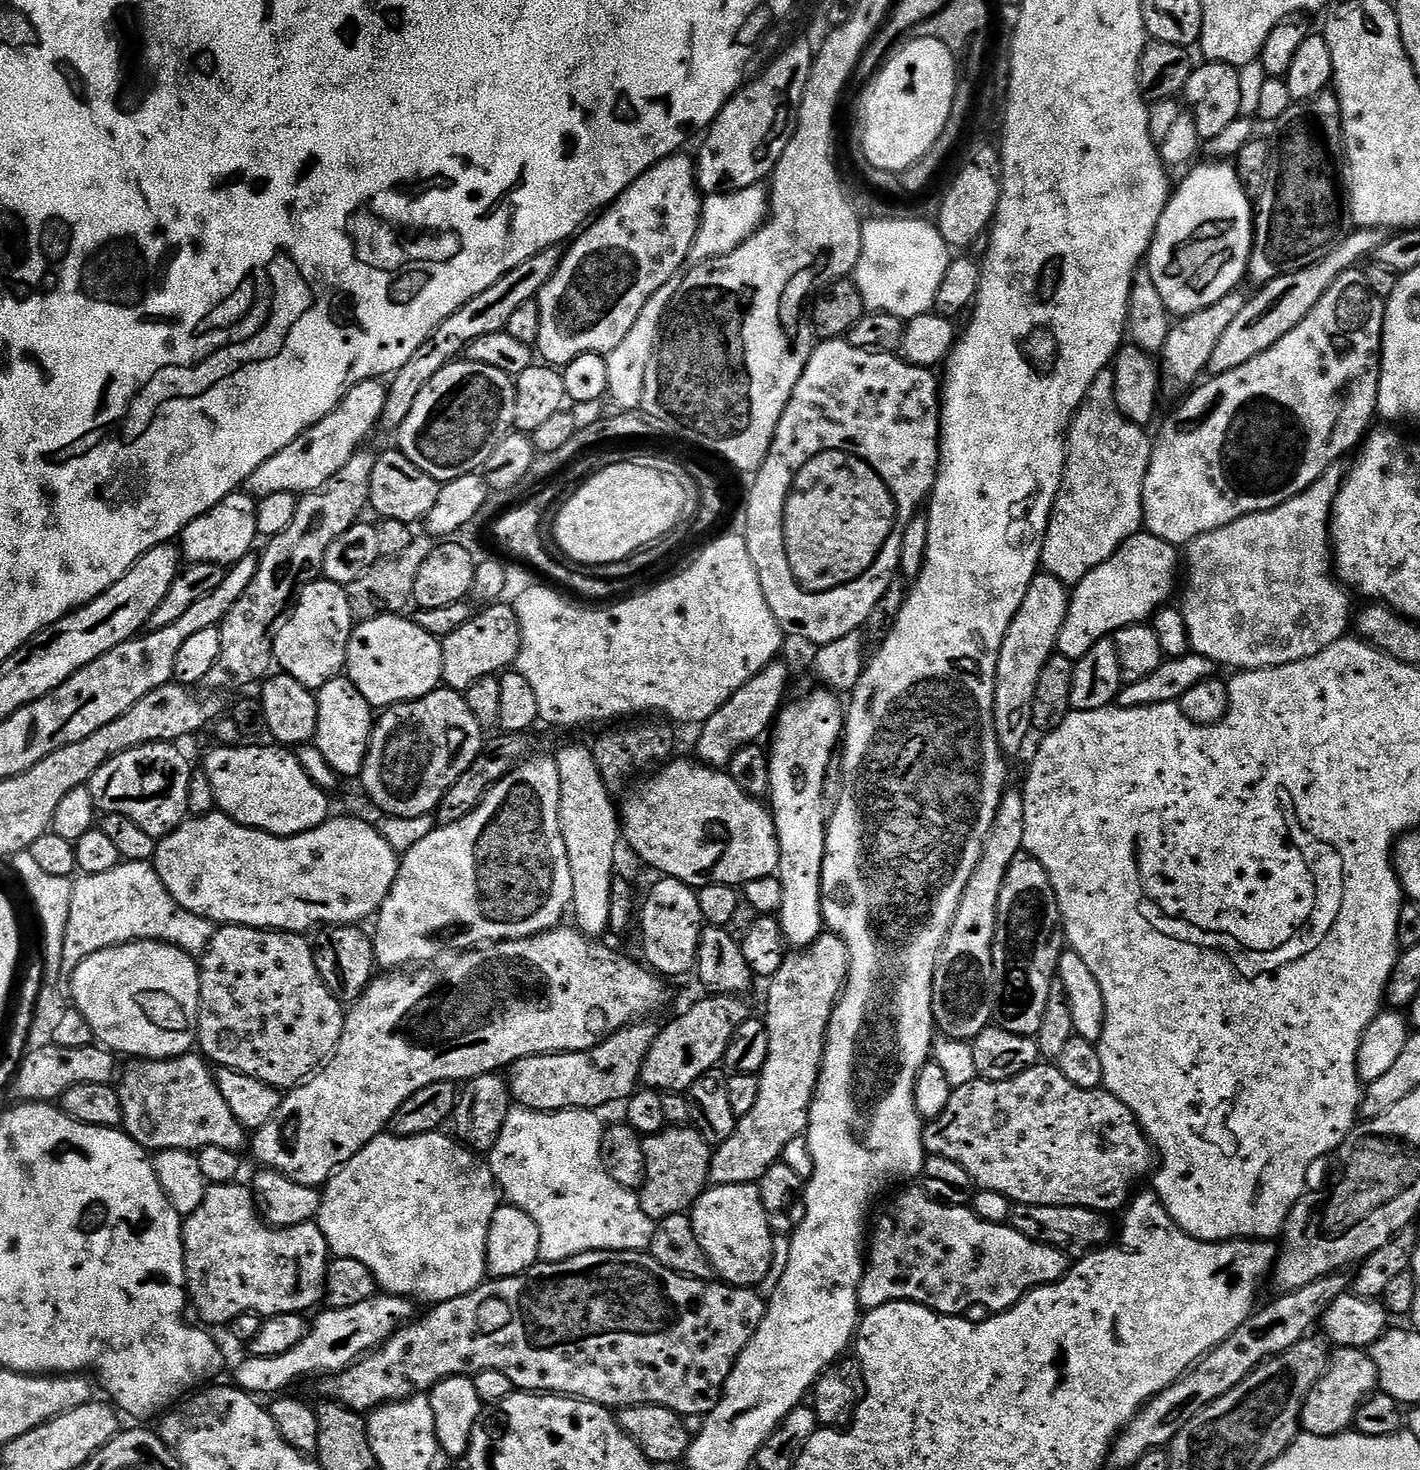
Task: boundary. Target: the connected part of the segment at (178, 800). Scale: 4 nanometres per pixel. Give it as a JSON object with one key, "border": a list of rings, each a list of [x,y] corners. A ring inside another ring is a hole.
{"border":[[[172,742],[143,744],[110,758],[90,781],[97,809],[104,814],[122,814],[151,836],[163,838],[171,834],[188,816],[190,778],[194,771],[194,765],[176,748],[179,747]]]}

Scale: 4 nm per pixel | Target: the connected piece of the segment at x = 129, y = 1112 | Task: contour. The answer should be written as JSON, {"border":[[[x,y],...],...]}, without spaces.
{"border":[[[185,1054],[182,1056],[175,1056],[169,1060],[142,1060],[139,1058],[133,1059],[132,1064],[128,1069],[123,1069],[122,1075],[118,1080],[118,1091],[120,1093],[120,1101],[122,1102],[122,1116],[124,1122],[122,1125],[123,1131],[131,1136],[134,1142],[143,1144],[149,1153],[155,1154],[157,1152],[165,1152],[166,1150],[186,1150],[187,1152],[199,1153],[202,1148],[209,1148],[210,1146],[222,1146],[222,1150],[230,1150],[237,1154],[245,1151],[246,1145],[249,1143],[250,1136],[243,1125],[240,1124],[238,1118],[234,1116],[230,1106],[227,1105],[227,1100],[222,1096],[222,1090],[216,1085],[216,1072],[213,1065],[209,1063],[203,1055],[200,1054]]]}

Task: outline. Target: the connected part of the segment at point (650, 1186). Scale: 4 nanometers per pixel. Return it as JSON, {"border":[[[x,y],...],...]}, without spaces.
{"border":[[[669,1126],[658,1134],[644,1137],[644,1149],[646,1182],[638,1192],[642,1210],[646,1210],[653,1222],[679,1212],[687,1213],[705,1188],[709,1187],[713,1145],[708,1144],[695,1127]]]}

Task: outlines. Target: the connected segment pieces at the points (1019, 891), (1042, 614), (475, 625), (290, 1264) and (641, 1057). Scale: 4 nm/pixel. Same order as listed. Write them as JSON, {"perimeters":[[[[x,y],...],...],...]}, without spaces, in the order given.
{"perimeters":[[[[1025,851],[1019,852],[1014,858],[1014,862],[1010,862],[1010,870],[1006,870],[1006,882],[1002,882],[1002,898],[998,898],[998,918],[996,919],[996,933],[994,934],[994,962],[997,966],[1002,966],[1002,987],[998,992],[999,1027],[1010,1030],[1019,1036],[1035,1037],[1038,1026],[1042,1026],[1042,1014],[1046,1014],[1046,1002],[1050,998],[1050,986],[1052,981],[1057,979],[1060,956],[1065,950],[1064,923],[1060,921],[1058,898],[1054,894],[1054,886],[1050,882],[1050,874],[1046,874],[1042,862],[1038,862]]],[[[1041,571],[1032,579],[1031,586],[1026,590],[1026,598],[1022,598],[1022,606],[1018,606],[1018,614],[1014,614],[1014,622],[1010,622],[1006,630],[1006,638],[1000,647],[994,690],[994,728],[1005,757],[1018,755],[1028,735],[1033,735],[1034,690],[1038,690],[1042,666],[1046,666],[1056,652],[1058,634],[1066,622],[1069,599],[1069,585]]],[[[497,602],[481,607],[454,634],[442,640],[442,681],[455,692],[465,693],[478,678],[495,676],[511,669],[516,663],[522,646],[520,619],[511,603]]],[[[233,1182],[231,1184],[213,1184],[208,1189],[206,1198],[202,1198],[202,1206],[198,1206],[198,1210],[194,1210],[194,1214],[190,1214],[183,1221],[184,1226],[184,1269],[188,1275],[187,1289],[188,1298],[191,1307],[196,1307],[196,1312],[205,1320],[203,1323],[208,1324],[224,1324],[231,1325],[232,1321],[238,1319],[242,1314],[250,1314],[251,1312],[261,1318],[277,1316],[278,1314],[294,1314],[295,1312],[304,1314],[312,1308],[316,1303],[325,1299],[324,1283],[326,1282],[326,1274],[330,1263],[330,1253],[328,1243],[322,1234],[319,1223],[299,1224],[298,1226],[290,1226],[289,1228],[273,1228],[263,1215],[258,1211],[258,1201],[249,1185],[244,1182]]],[[[633,1022],[590,1050],[547,1052],[522,1058],[510,1068],[512,1099],[517,1105],[539,1112],[561,1112],[567,1108],[601,1110],[607,1104],[627,1101],[637,1091],[640,1071],[657,1033],[657,1025],[652,1022]]]]}

